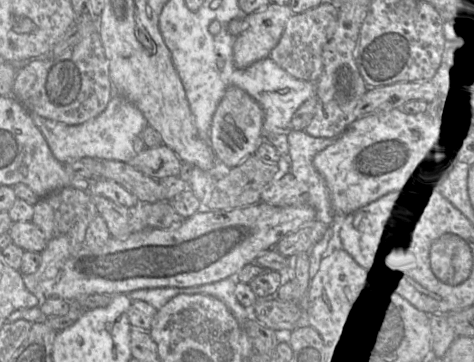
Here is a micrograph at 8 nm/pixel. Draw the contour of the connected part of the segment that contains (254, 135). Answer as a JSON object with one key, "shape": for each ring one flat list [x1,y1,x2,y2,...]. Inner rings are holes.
{"shape":[[236,86,226,89,213,115,209,136,209,144,224,170,255,154,265,140,263,121,264,109,252,96]]}

